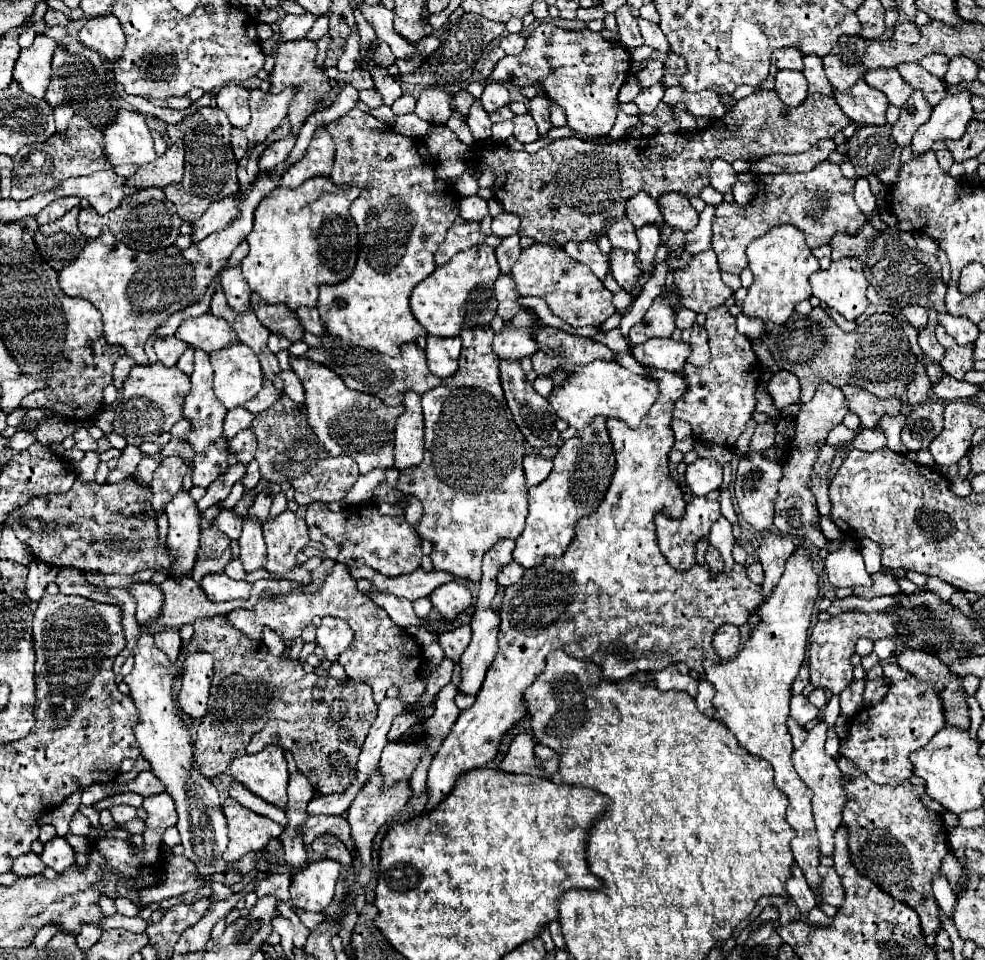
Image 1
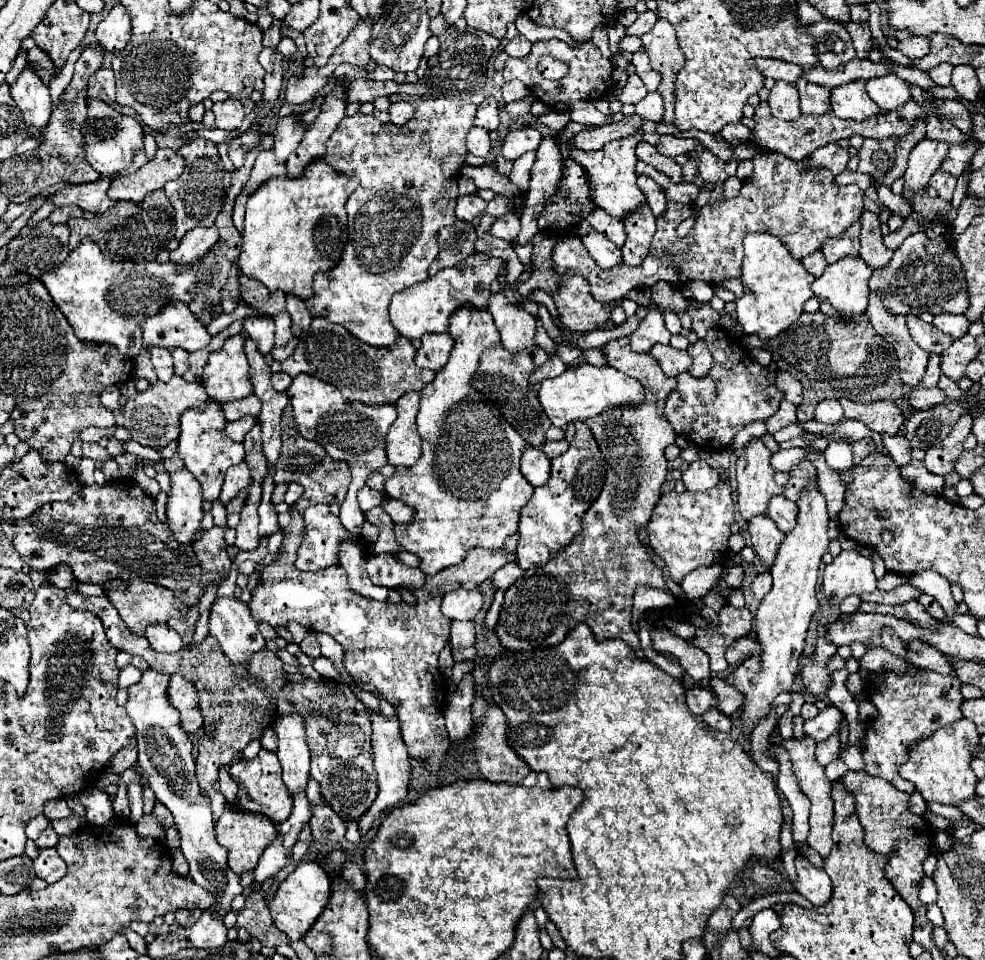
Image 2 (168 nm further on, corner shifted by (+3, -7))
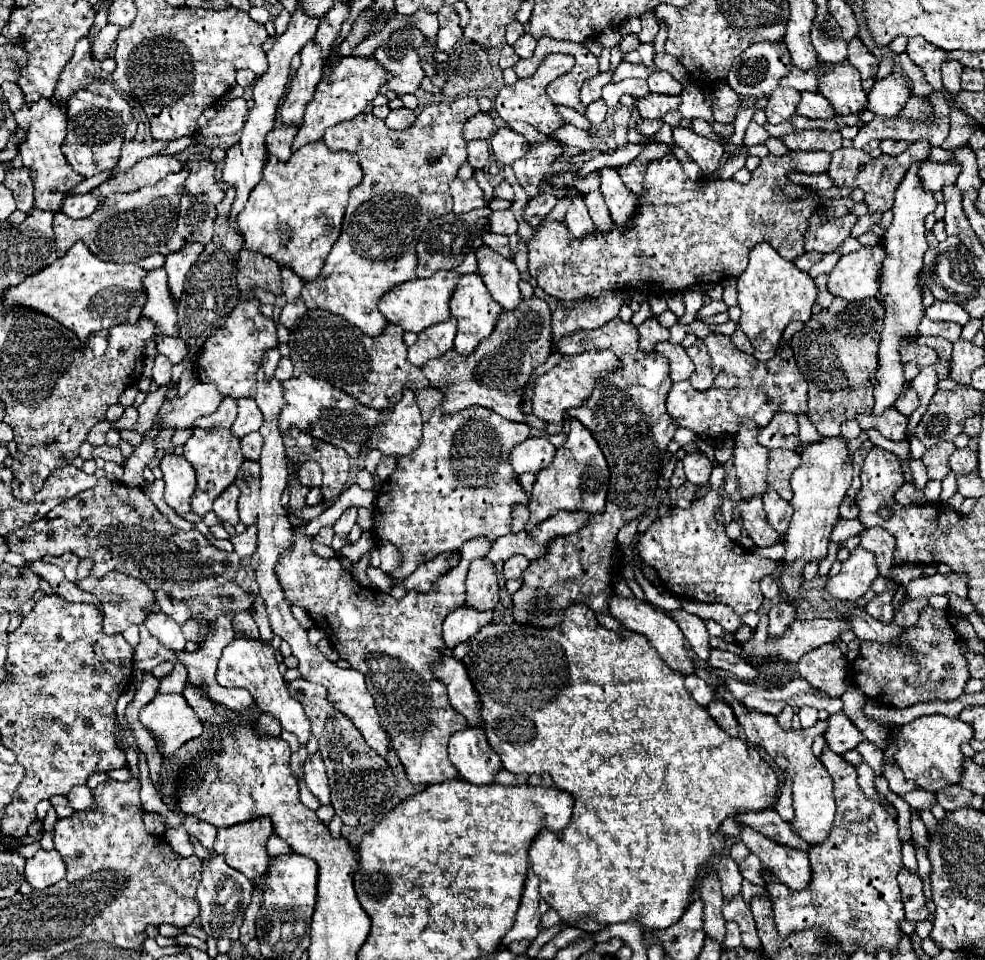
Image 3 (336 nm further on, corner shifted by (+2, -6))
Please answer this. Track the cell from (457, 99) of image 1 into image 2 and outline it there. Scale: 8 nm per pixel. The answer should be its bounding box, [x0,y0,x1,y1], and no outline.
[308,97,476,347]

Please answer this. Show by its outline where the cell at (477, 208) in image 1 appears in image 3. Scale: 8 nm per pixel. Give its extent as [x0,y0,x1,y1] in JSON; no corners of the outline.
[449,178,485,214]

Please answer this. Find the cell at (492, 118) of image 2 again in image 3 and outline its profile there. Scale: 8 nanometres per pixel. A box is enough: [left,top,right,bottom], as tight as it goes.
[463,112,495,140]

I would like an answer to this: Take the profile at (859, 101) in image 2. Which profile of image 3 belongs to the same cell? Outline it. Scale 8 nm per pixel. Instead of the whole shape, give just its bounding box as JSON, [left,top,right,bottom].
[819,60,867,114]

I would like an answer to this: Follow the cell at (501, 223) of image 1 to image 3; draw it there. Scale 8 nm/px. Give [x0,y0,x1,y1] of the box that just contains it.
[491,210,517,236]

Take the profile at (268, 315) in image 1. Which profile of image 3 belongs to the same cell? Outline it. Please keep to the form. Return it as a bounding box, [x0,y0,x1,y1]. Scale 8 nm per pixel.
[237,248,283,294]

